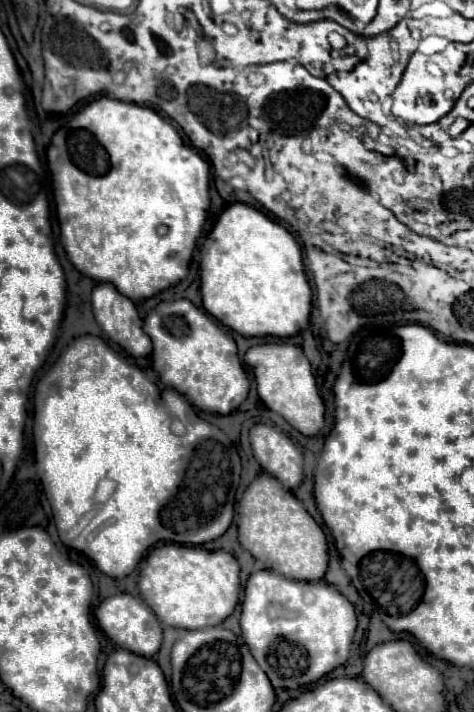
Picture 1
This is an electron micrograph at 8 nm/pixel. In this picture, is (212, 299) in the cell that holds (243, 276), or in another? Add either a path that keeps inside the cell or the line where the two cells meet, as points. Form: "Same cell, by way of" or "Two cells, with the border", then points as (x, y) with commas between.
Same cell, by way of (225, 292)

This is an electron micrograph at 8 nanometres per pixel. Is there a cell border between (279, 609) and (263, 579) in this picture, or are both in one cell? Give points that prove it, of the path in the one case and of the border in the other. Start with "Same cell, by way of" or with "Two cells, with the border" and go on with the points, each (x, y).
Same cell, by way of (274, 592)

